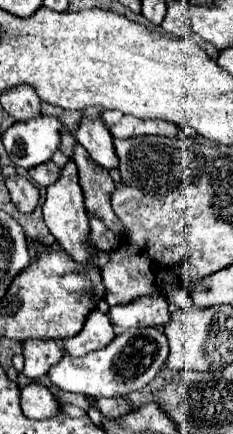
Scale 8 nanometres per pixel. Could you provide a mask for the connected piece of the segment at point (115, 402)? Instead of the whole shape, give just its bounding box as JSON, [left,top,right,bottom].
[96,398,130,418]

